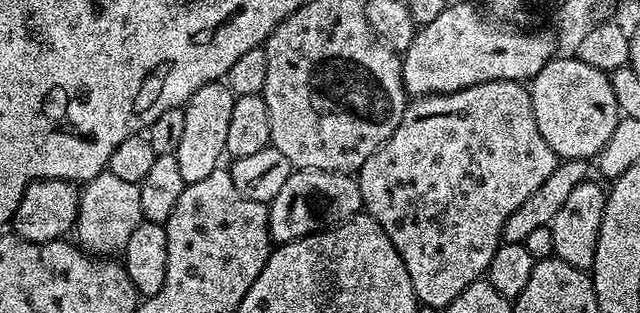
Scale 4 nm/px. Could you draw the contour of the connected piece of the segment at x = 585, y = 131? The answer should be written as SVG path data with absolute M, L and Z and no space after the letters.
M575 57L560 58L549 59L547 65L530 81L534 121L538 125L538 133L542 133L542 137L546 137L546 145L550 145L550 149L554 149L554 153L561 160L583 159L592 161L599 156L606 141L610 141L618 121L622 118L618 109L616 94L612 88L612 80L609 72L594 69L594 65L586 65L581 59Z

